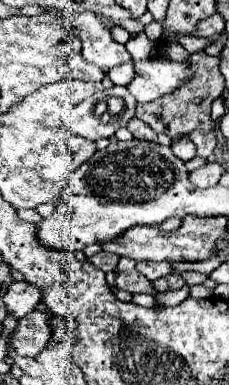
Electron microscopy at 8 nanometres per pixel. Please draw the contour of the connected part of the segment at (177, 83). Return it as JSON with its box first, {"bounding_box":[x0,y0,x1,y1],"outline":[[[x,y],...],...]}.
{"bounding_box":[127,58,193,102],"outline":[[[151,58],[135,62],[137,76],[127,86],[137,102],[153,102],[165,94],[173,94],[181,86],[193,80],[193,70],[187,62],[169,62],[163,58]]]}

